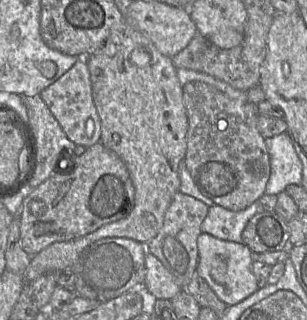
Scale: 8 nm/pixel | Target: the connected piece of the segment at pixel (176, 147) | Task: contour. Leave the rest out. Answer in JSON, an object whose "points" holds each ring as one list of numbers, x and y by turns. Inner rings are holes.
{"points":[[127,17,125,24,119,45,107,40,102,48,84,58,101,121,100,142,125,163,135,188,134,207,124,219,103,225,80,238,52,243,31,256,24,275,27,283,43,274,72,269,82,251,102,238,129,238,146,245,159,233,166,210,179,192,179,164,184,161,188,133,183,88,172,58,161,54]]}

